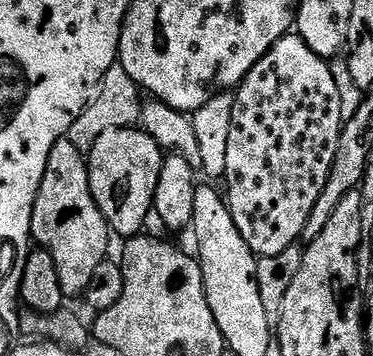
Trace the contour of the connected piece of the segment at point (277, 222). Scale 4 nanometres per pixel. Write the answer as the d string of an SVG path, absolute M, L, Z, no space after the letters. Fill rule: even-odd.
M288 34L280 38L257 61L253 70L249 70L249 74L243 79L242 84L238 85L237 91L234 93L235 105L232 106L232 125L229 126L228 149L225 153L225 183L227 182L225 199L237 230L245 238L245 242L251 247L251 251L255 253L256 257L277 256L299 240L297 238L306 230L307 223L313 220L318 199L325 190L330 168L333 166L334 159L337 158L337 146L345 123L345 111L343 112L343 96L339 93L339 84L335 81L335 76L327 64L330 63L324 57L316 54L299 35Z

